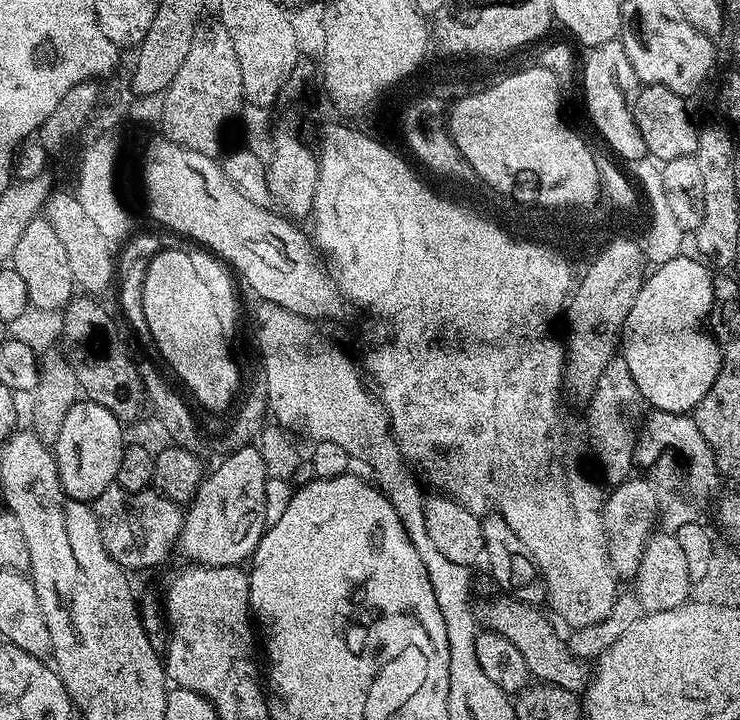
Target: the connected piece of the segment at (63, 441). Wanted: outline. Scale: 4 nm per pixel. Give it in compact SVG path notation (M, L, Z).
M80 398L70 406L54 445L58 479L66 495L75 500L91 502L102 494L102 490L113 487L118 462L122 462L126 447L123 431L125 429L120 420L114 418L106 406L98 406L98 402Z

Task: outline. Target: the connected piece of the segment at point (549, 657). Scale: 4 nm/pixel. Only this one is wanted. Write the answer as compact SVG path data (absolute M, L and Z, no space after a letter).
M499 595L493 600L485 602L484 620L482 616L483 627L489 632L497 632L506 638L510 638L510 642L514 642L514 646L518 646L518 650L522 650L522 658L526 658L529 673L537 681L549 686L565 688L577 694L583 693L590 683L589 669L584 669L587 668L584 666L572 668L574 657L569 654L568 645L563 639L548 644L547 618L538 609L531 608L530 605L523 604L520 600L511 600L513 598L511 595Z

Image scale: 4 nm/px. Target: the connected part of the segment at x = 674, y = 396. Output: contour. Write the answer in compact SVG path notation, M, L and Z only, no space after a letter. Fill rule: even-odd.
M680 255L657 267L653 276L649 275L641 283L640 293L634 298L634 306L630 306L622 333L622 355L637 383L639 395L645 401L648 399L658 412L691 413L696 404L702 402L710 386L714 386L720 369L720 345L716 343L715 335L704 329L704 319L714 308L714 276L707 272L709 269L699 259L691 260L688 256Z

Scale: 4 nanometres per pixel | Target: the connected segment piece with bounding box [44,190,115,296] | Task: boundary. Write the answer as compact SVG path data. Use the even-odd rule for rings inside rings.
M68 191L51 193L45 204L44 218L54 228L54 234L61 240L65 248L66 258L73 283L89 295L96 296L114 282L114 264L110 252L110 242L97 225L94 218L88 216L79 199ZM113 276L113 280L112 280ZM82 287L82 288L80 288Z

